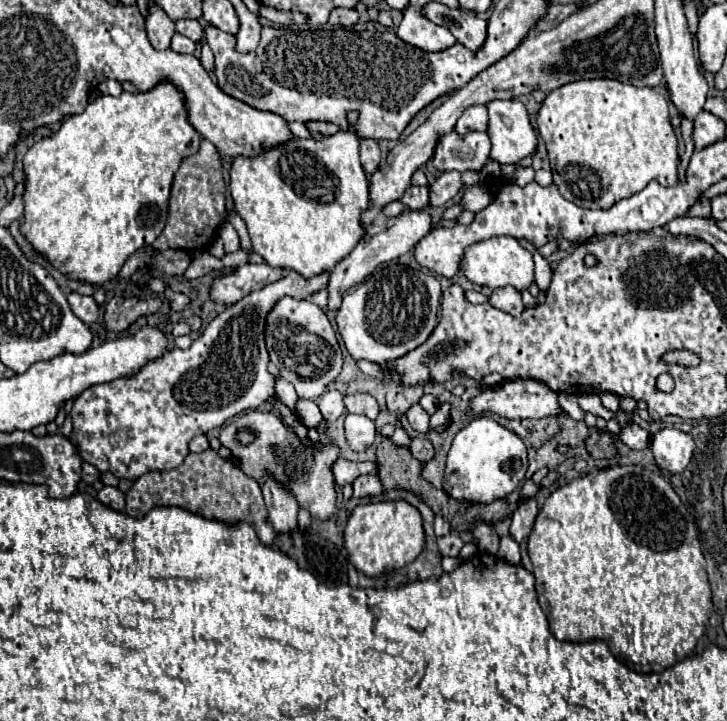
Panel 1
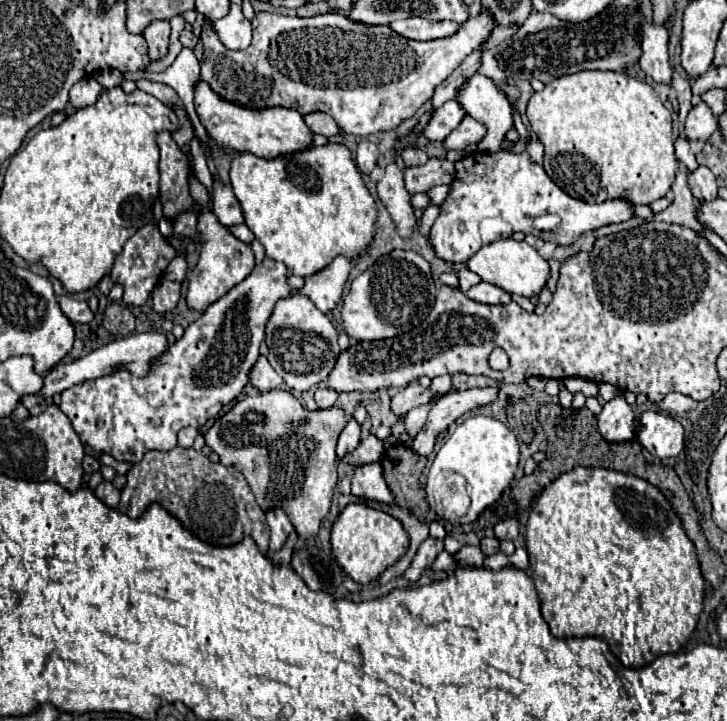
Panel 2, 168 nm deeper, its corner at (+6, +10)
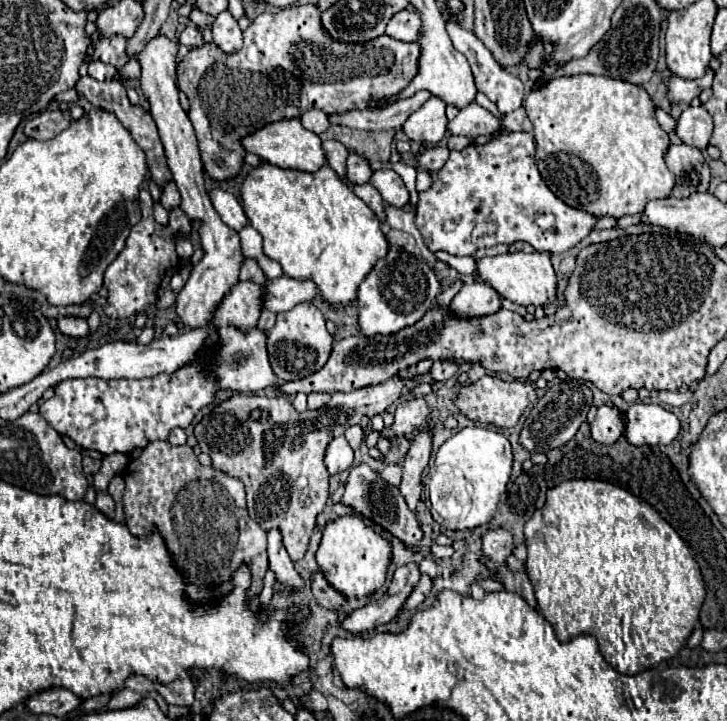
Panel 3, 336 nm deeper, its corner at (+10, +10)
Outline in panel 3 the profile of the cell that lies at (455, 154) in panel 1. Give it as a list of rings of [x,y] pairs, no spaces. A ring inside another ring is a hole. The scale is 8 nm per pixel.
[[[470,102],[448,124],[448,130],[452,134],[464,134],[474,138],[480,134],[492,134],[498,126],[500,126],[500,118],[496,118],[492,112],[482,108],[478,102]]]

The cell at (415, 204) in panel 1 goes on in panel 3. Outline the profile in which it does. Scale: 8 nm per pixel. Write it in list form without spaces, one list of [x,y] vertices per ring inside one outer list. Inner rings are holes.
[[[434,146],[434,148],[428,148],[422,156],[420,156],[420,162],[418,166],[426,172],[436,172],[438,168],[442,168],[442,164],[448,160],[448,146]]]

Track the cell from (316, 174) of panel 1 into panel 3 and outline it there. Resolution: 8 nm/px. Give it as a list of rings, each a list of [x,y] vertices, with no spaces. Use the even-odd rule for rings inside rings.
[[[262,164],[252,170],[244,180],[242,188],[242,204],[250,224],[264,238],[264,252],[272,260],[276,260],[284,274],[294,280],[310,280],[318,286],[320,298],[328,302],[330,308],[344,308],[358,298],[358,286],[374,268],[374,264],[386,256],[388,240],[380,230],[380,220],[376,214],[348,188],[340,176],[324,164],[318,172],[300,172],[286,170],[272,164]]]

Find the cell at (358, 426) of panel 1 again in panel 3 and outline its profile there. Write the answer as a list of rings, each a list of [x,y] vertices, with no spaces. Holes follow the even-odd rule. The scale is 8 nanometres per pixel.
[[[338,436],[328,444],[324,454],[324,466],[330,476],[348,470],[352,466],[352,460],[354,460],[354,452],[344,436]]]

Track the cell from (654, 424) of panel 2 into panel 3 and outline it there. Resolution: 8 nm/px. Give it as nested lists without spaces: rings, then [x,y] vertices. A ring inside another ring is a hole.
[[[634,402],[624,412],[624,420],[626,440],[634,446],[670,444],[680,432],[680,422],[676,414],[662,408],[660,404]]]

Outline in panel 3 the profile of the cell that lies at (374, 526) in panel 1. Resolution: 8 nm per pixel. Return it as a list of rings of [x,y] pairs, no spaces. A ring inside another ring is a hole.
[[[350,514],[350,516],[344,516],[344,518],[336,518],[336,520],[332,520],[324,526],[322,540],[320,540],[320,546],[318,546],[318,552],[316,552],[316,562],[318,562],[320,572],[328,580],[328,584],[334,590],[338,590],[342,596],[366,598],[366,596],[374,594],[386,580],[386,568],[390,564],[390,544],[384,538],[380,538],[378,534],[374,534],[374,530],[368,528],[358,514]]]

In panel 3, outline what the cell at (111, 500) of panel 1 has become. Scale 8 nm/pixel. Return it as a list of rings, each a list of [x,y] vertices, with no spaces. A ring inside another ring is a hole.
[[[98,492],[96,494],[96,508],[106,516],[112,518],[114,516],[114,500],[108,492]]]

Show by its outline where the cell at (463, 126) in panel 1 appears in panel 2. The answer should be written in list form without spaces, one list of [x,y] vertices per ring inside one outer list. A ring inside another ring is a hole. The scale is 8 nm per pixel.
[[[448,100],[444,106],[434,110],[434,120],[430,120],[430,128],[426,128],[424,136],[434,142],[442,142],[466,116],[466,110],[458,100]]]

